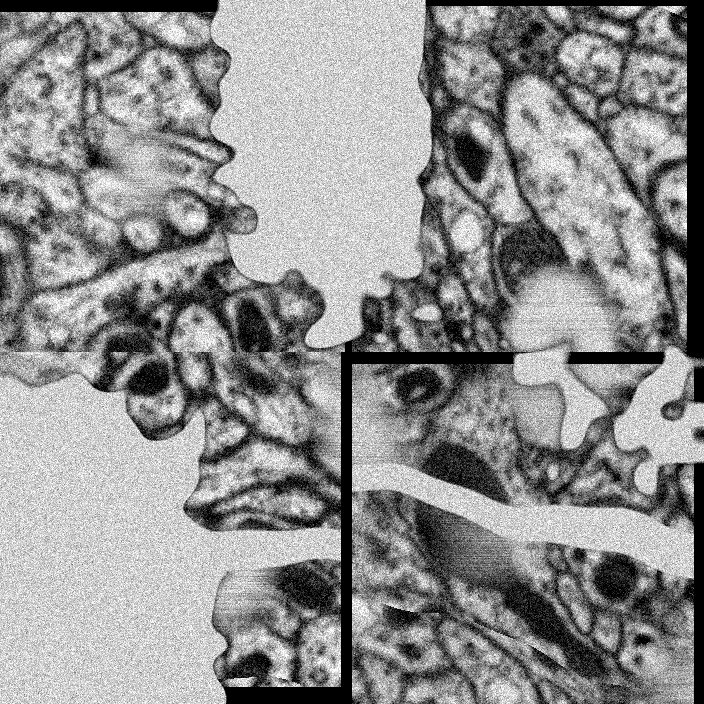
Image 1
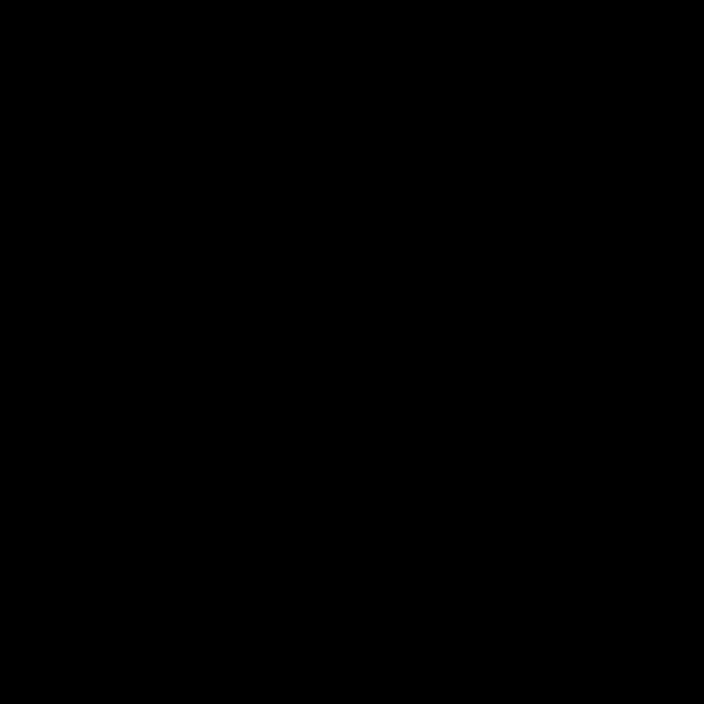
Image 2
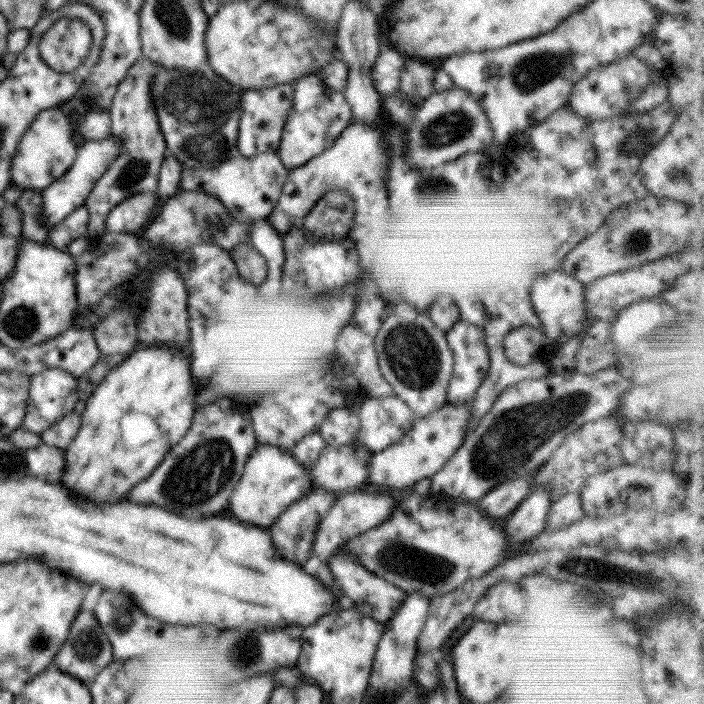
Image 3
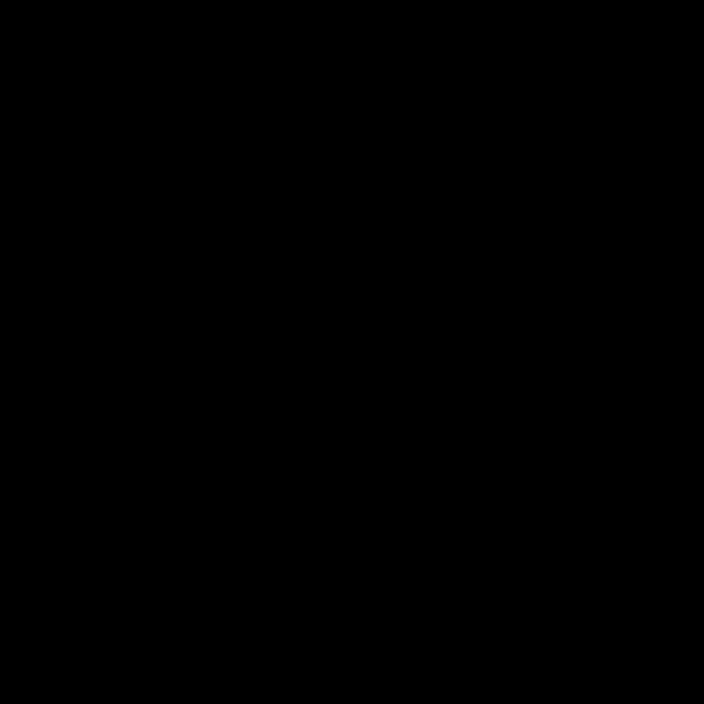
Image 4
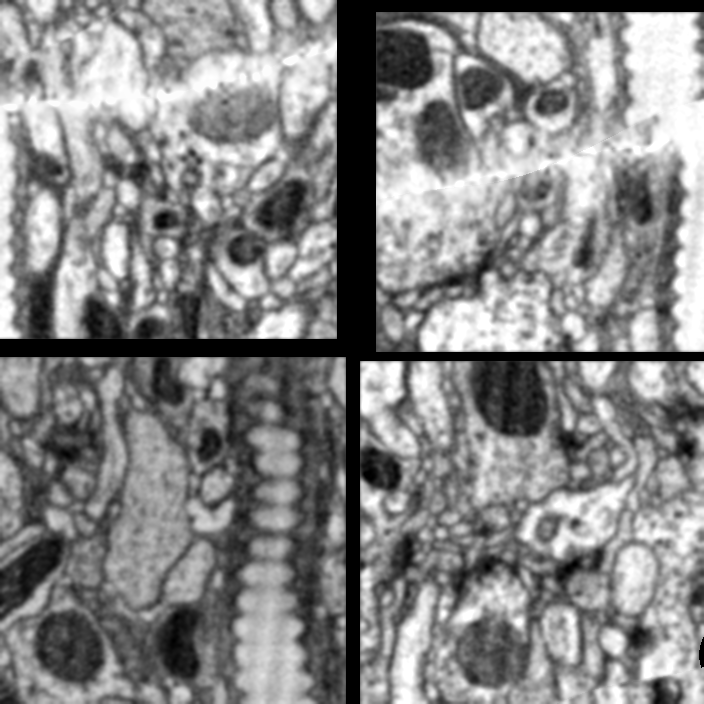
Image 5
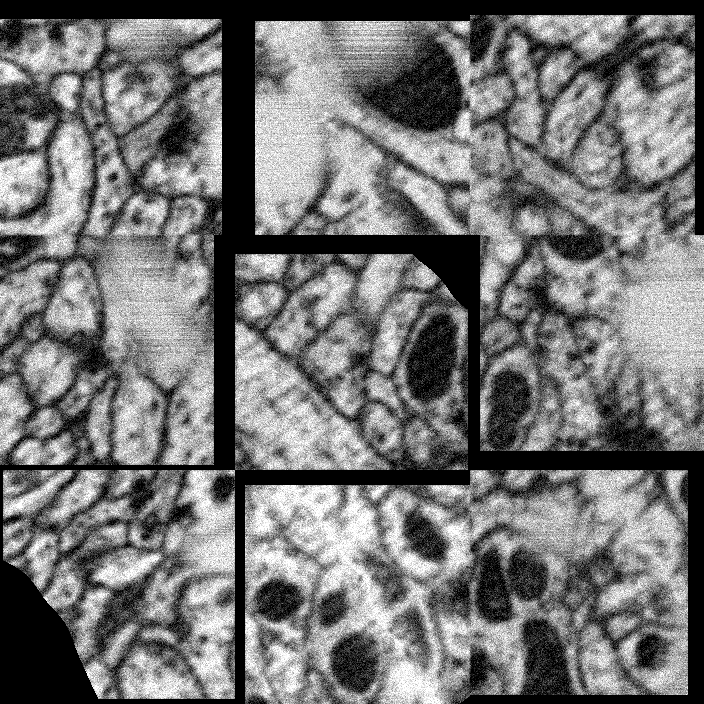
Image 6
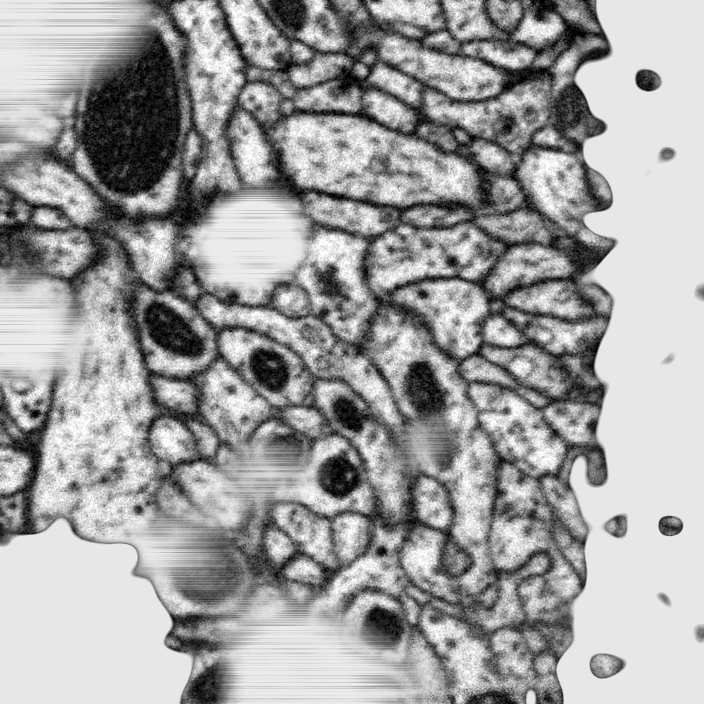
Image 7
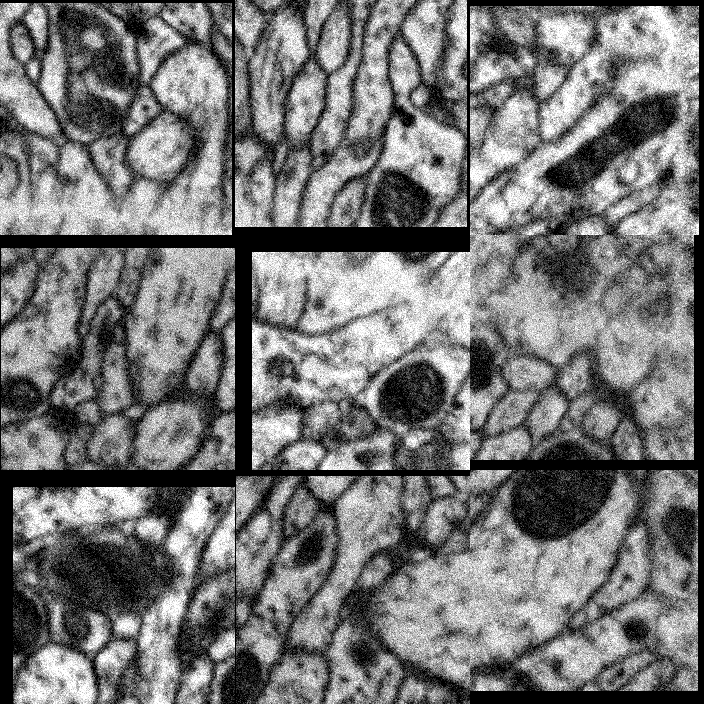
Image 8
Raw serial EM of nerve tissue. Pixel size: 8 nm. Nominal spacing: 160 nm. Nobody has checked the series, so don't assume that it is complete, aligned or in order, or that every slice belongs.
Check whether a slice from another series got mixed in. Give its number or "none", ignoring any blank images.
5

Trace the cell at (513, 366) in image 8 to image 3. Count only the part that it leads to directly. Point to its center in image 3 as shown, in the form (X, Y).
(526, 345)

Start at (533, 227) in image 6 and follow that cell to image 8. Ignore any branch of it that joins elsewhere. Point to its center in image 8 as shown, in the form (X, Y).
(545, 419)

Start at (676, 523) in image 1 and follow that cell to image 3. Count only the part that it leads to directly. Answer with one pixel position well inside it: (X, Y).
(414, 357)

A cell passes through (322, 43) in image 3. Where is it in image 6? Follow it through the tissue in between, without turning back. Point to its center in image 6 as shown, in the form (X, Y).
(11, 186)

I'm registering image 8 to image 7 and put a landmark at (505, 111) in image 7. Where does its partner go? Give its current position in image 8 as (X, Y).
(112, 183)

